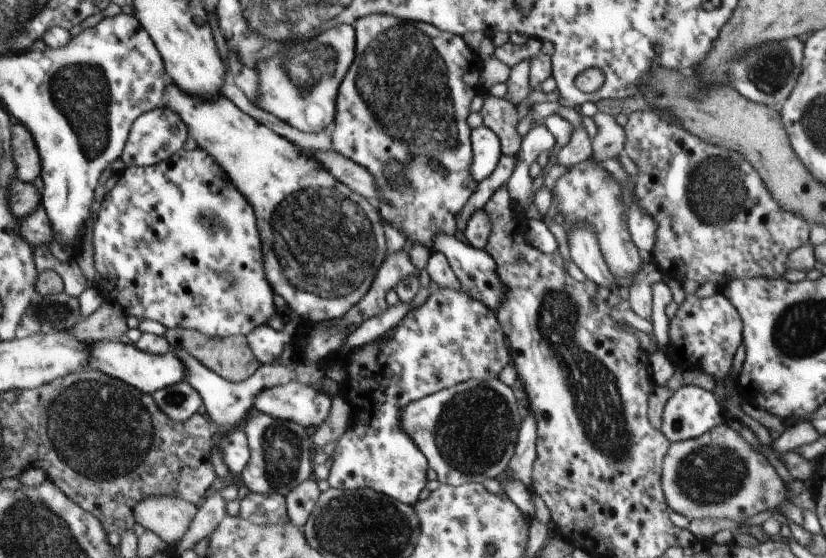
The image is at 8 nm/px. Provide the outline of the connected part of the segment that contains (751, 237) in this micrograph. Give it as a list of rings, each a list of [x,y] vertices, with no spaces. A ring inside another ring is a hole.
[[[652,109],[634,110],[628,116],[628,122],[623,128],[626,132],[626,146],[624,146],[624,150],[626,150],[630,160],[638,166],[638,177],[634,178],[634,198],[640,204],[640,208],[654,218],[654,222],[658,226],[658,230],[656,230],[656,244],[654,244],[654,250],[652,250],[652,261],[665,278],[674,278],[674,280],[678,280],[681,283],[684,283],[685,280],[694,280],[694,282],[698,282],[700,285],[705,282],[712,282],[712,284],[717,284],[720,289],[725,288],[728,282],[736,277],[742,280],[742,278],[754,278],[758,275],[774,279],[782,277],[786,272],[786,260],[789,258],[789,254],[793,250],[810,243],[810,224],[803,218],[800,218],[800,216],[782,210],[780,204],[768,192],[768,188],[766,188],[764,180],[760,178],[758,171],[753,166],[750,166],[738,152],[706,144],[698,136],[692,136],[690,132],[686,132],[686,130],[678,128],[678,126],[668,124],[664,118],[660,117],[660,114],[656,114]]]

